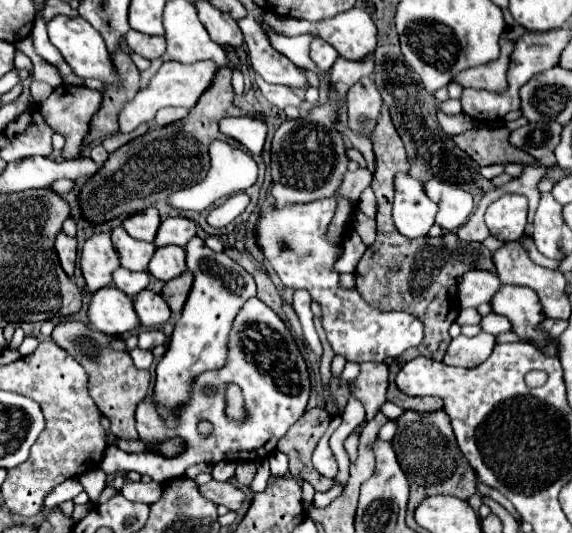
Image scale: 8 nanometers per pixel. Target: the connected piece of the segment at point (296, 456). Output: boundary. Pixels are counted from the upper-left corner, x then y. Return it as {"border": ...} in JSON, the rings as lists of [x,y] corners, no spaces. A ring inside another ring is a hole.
{"border":[[[325,408],[307,410],[277,446],[277,450],[281,450],[289,458],[291,476],[307,480],[315,488],[315,492],[327,492],[333,486],[333,480],[321,476],[311,464],[311,454],[319,438],[327,432],[329,422],[331,416]]]}

